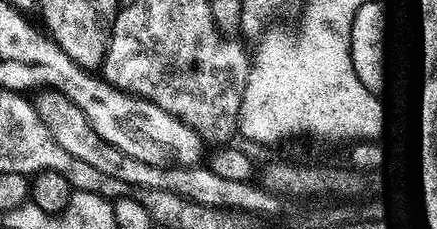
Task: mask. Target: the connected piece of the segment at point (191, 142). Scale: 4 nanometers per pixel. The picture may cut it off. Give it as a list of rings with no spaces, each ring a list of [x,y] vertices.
[[[46,36],[42,45],[54,49],[54,57],[46,57],[50,49],[42,49],[42,77],[46,77],[45,88],[63,94],[74,106],[79,107],[89,126],[104,139],[132,159],[152,166],[165,166],[179,163],[187,167],[197,164],[197,157],[202,153],[201,134],[184,124],[160,107],[108,84],[101,76],[81,69],[74,60],[66,55],[62,48]]]

